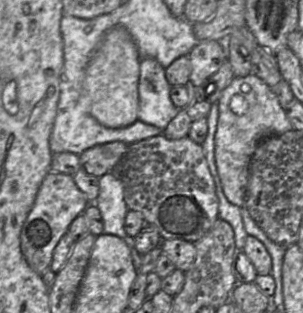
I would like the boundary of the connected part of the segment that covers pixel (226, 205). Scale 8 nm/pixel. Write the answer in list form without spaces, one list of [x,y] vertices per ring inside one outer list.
[[[210,152],[209,155],[204,156],[207,162],[208,169],[215,183],[215,192],[218,197],[218,217],[227,223],[233,229],[234,239],[235,239],[235,247],[237,252],[242,251],[245,240],[248,237],[242,217],[241,217],[241,207],[231,204],[225,197],[220,179],[218,177],[218,173],[215,166],[214,152]]]

